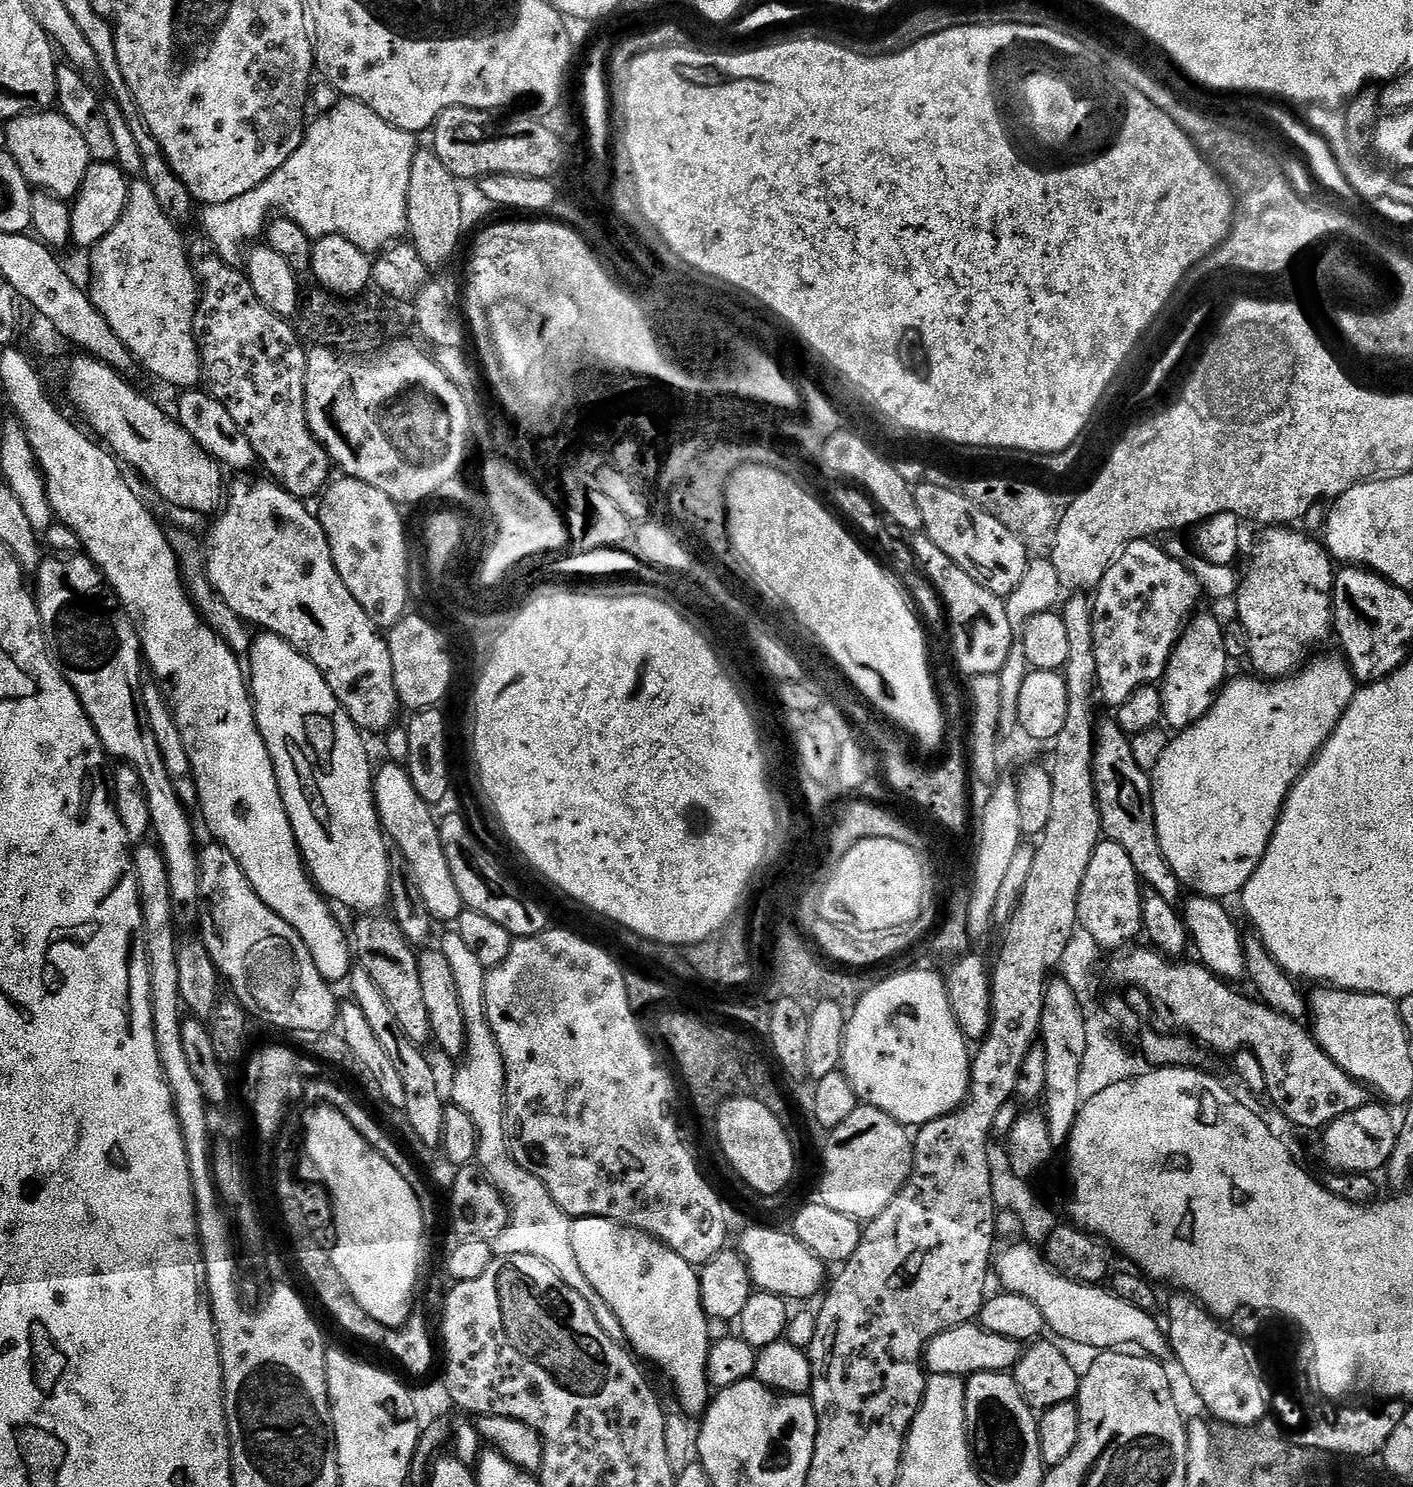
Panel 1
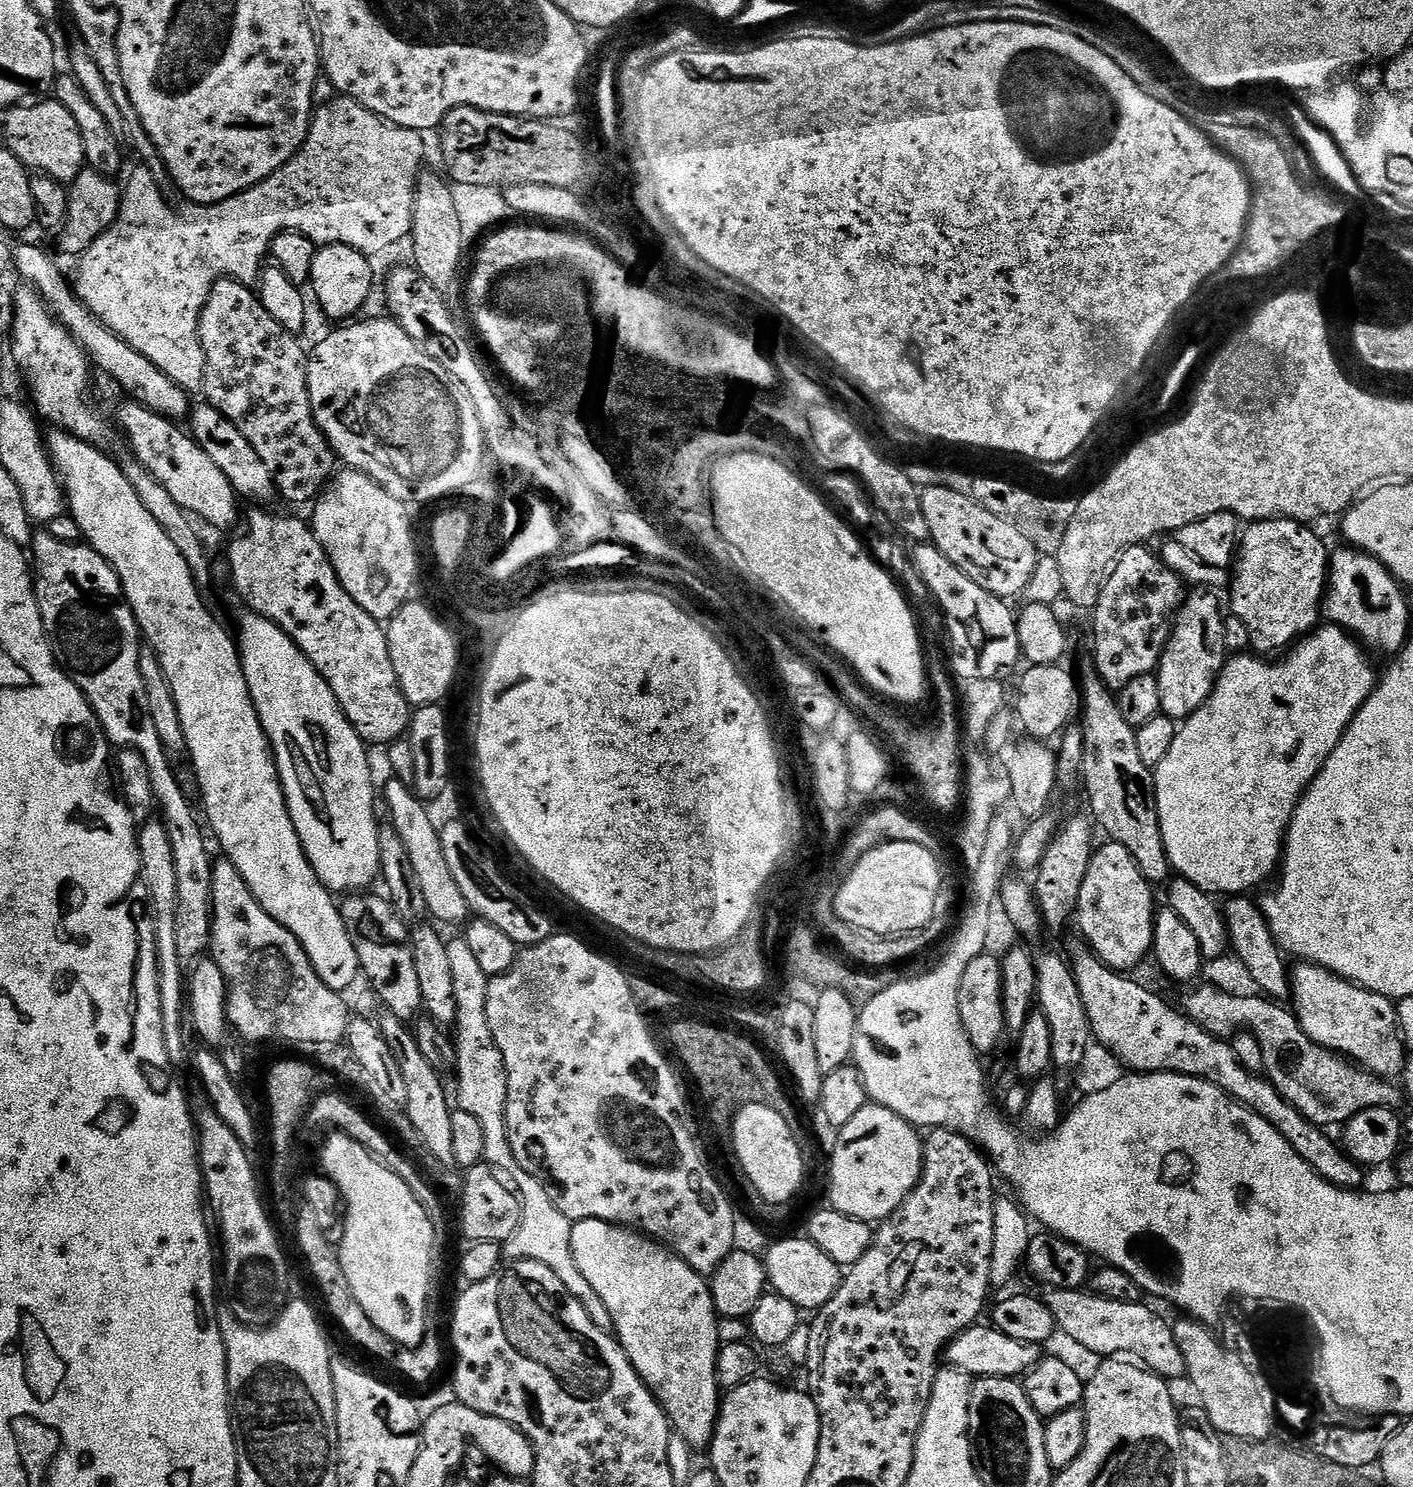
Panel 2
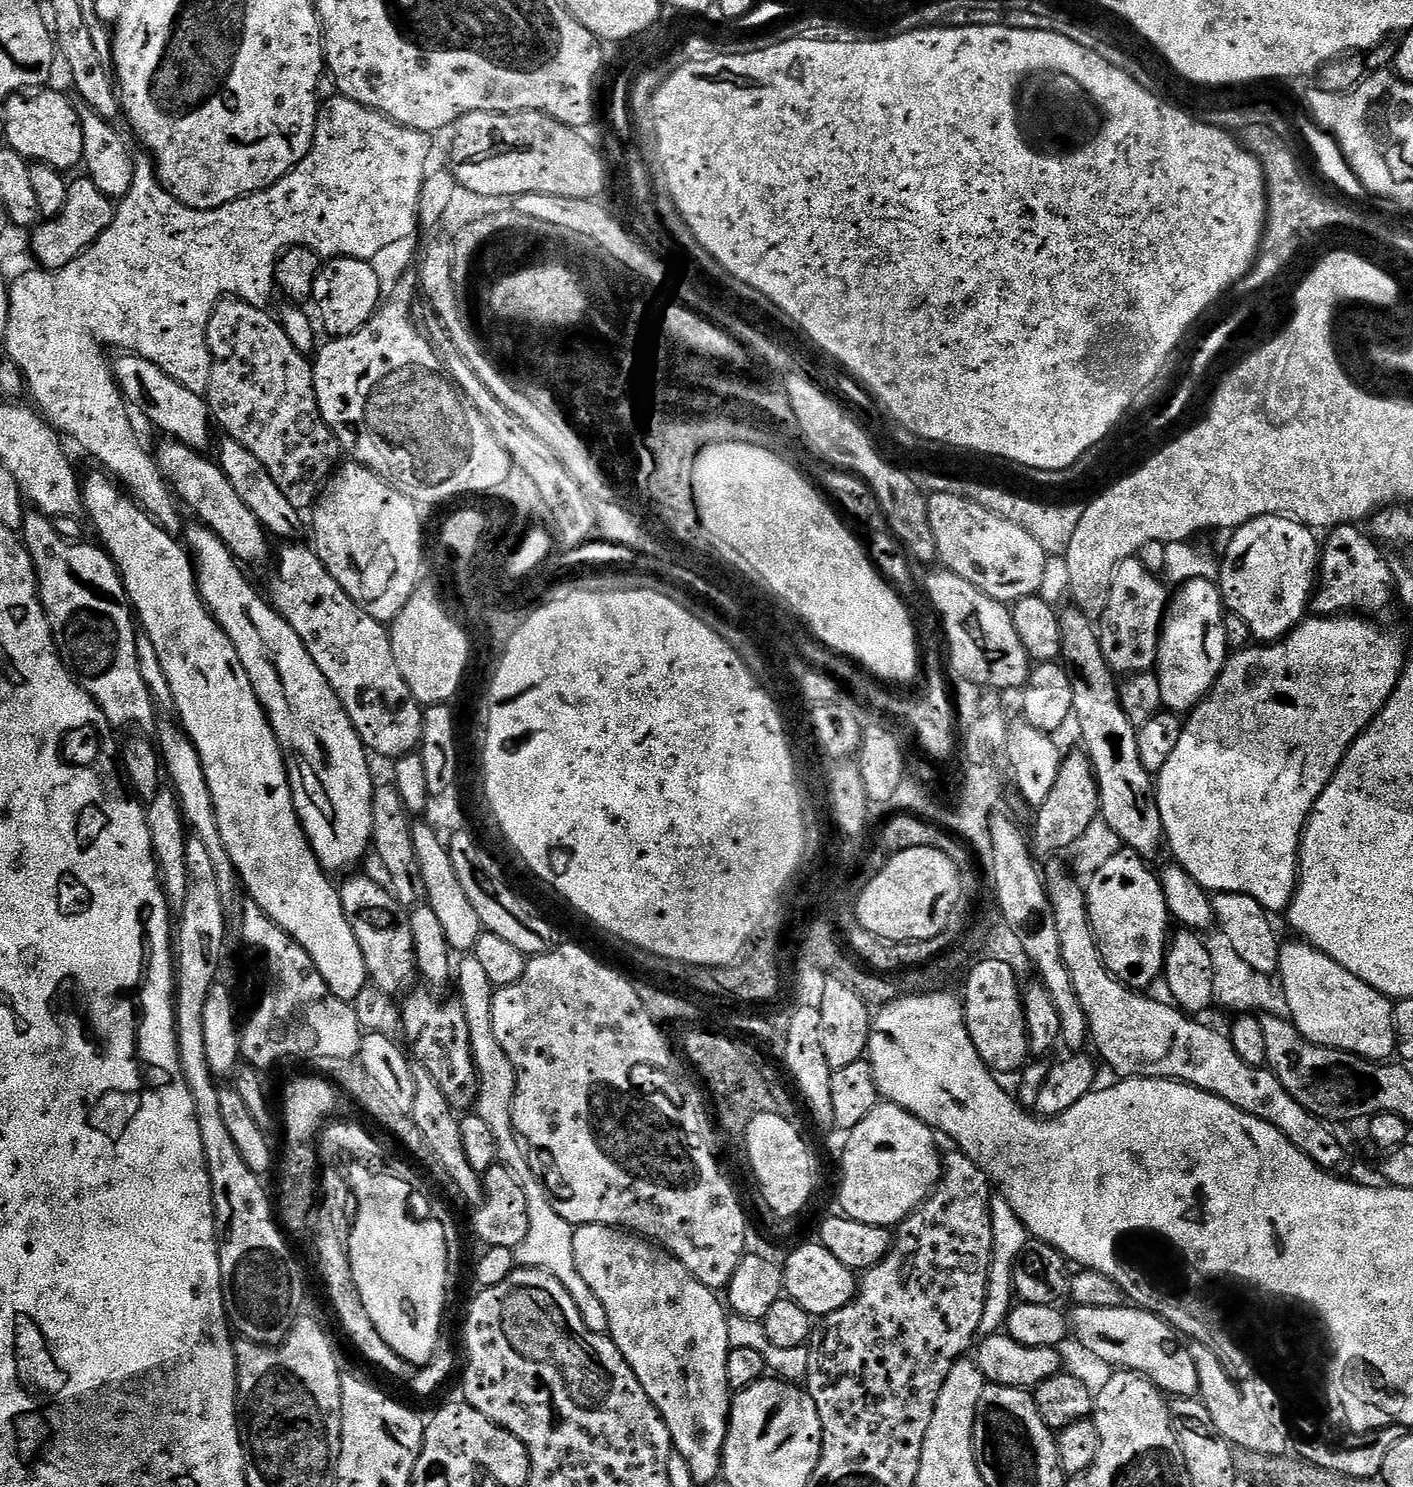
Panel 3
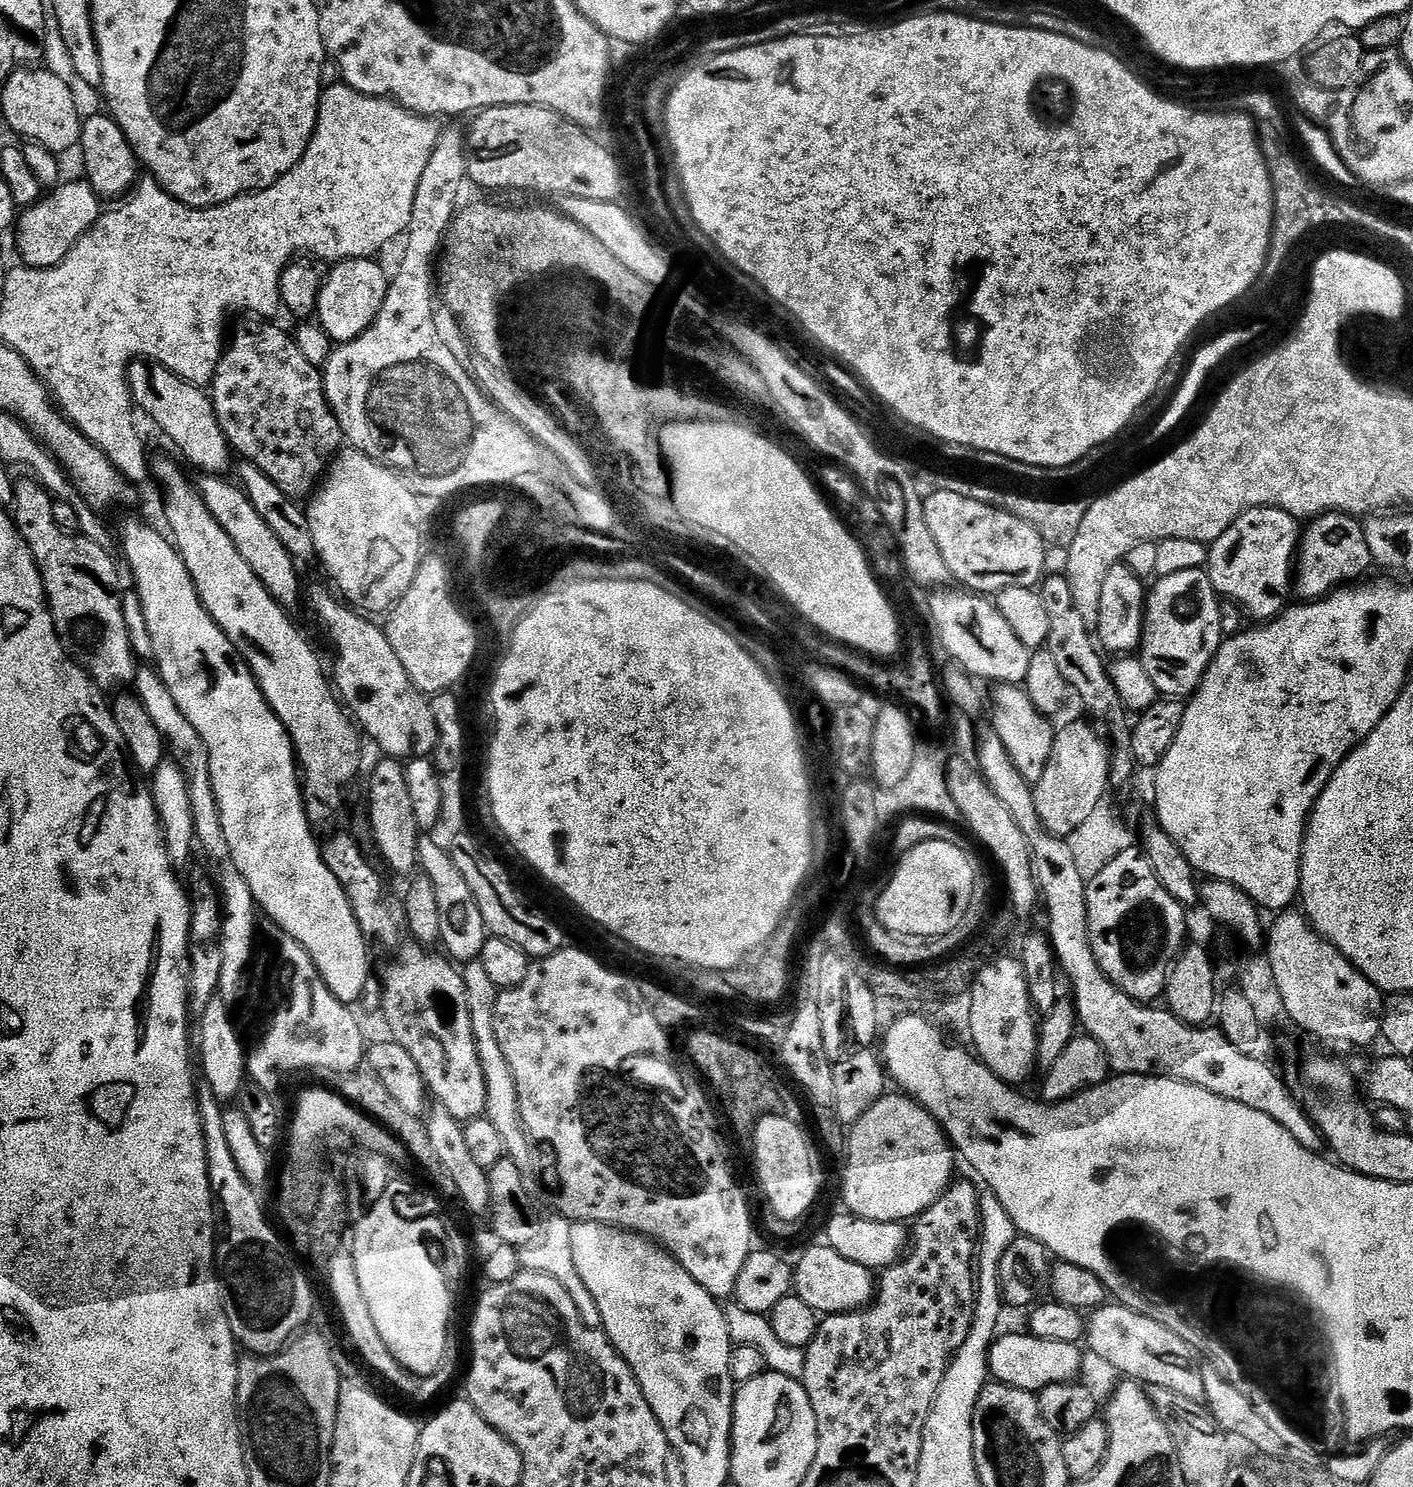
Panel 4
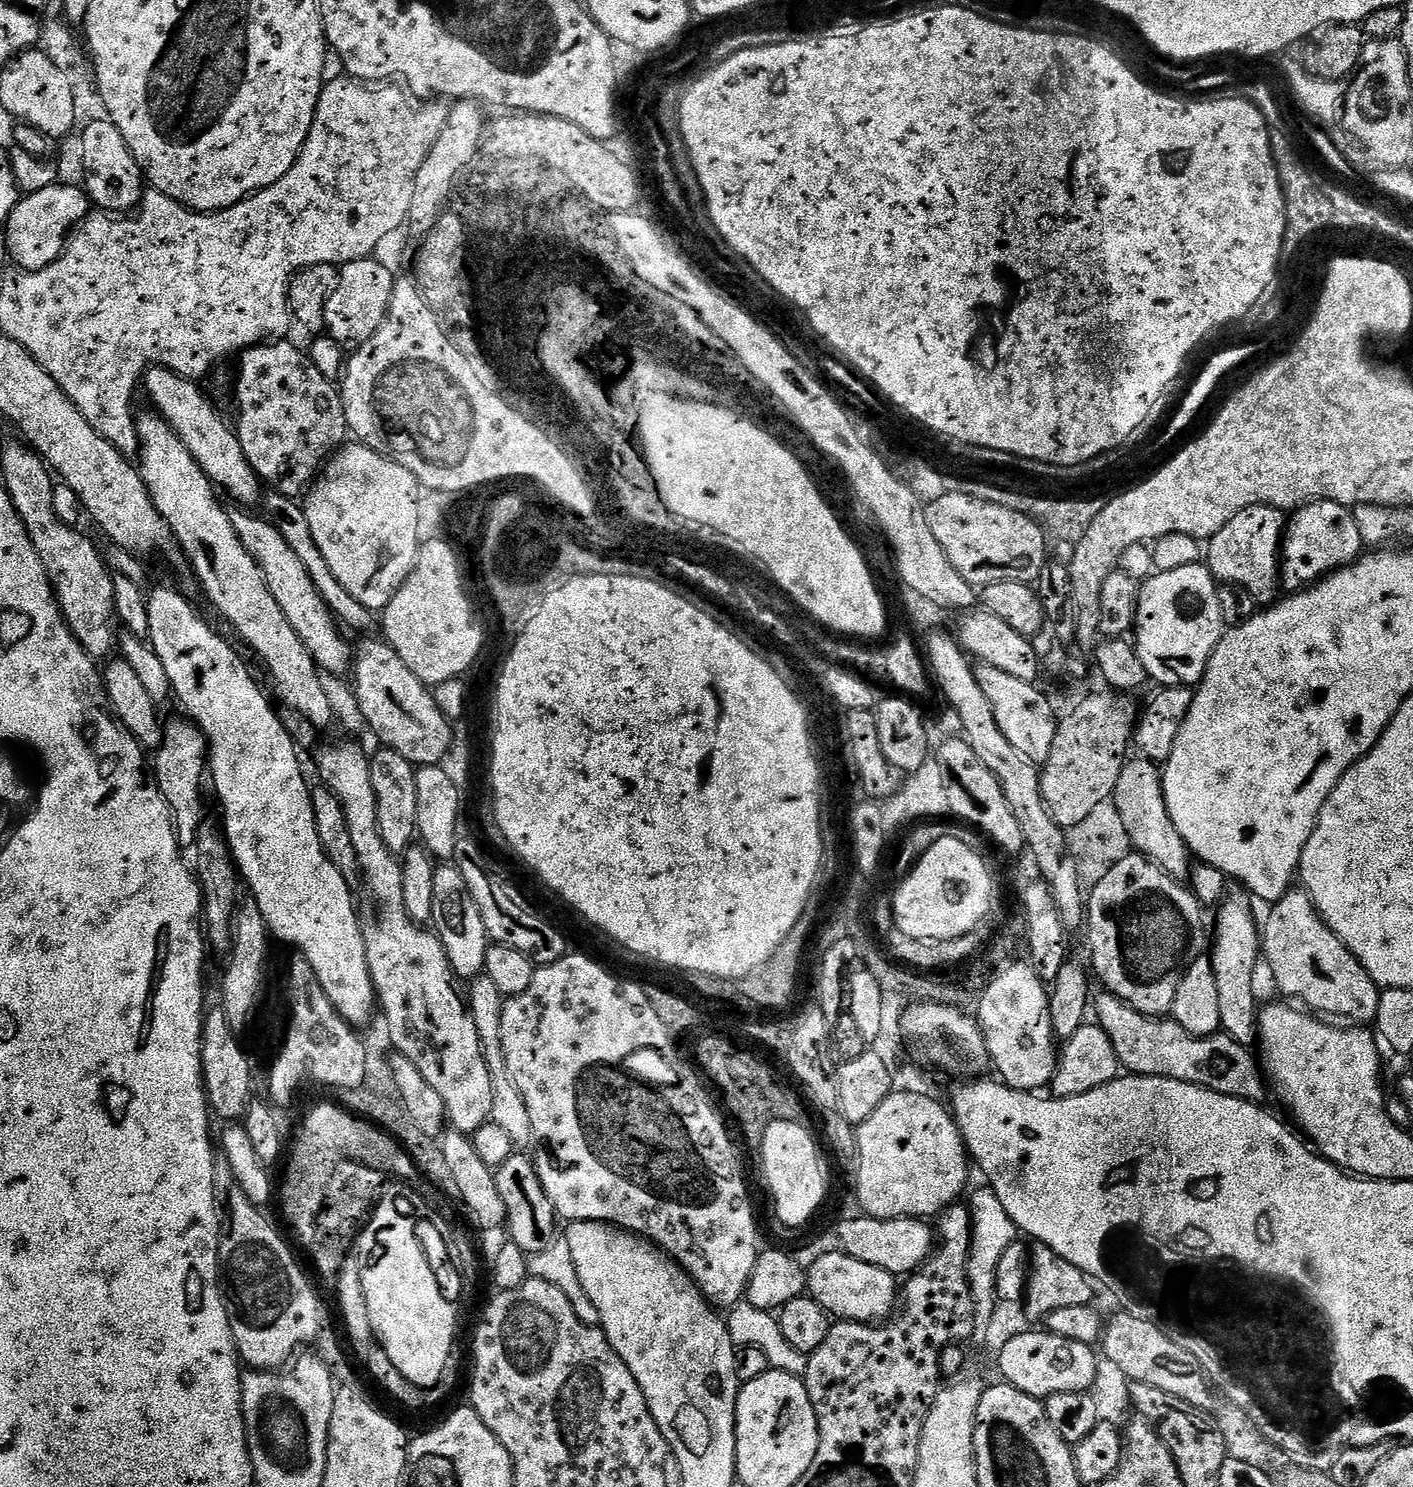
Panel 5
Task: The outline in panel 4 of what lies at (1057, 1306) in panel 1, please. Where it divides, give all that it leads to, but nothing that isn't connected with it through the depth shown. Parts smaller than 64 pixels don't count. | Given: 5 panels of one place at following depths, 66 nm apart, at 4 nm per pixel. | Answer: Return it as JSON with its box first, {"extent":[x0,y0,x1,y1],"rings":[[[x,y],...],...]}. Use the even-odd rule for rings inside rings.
{"extent":[1086,1302,1206,1404],"rings":[[[1108,1302],[1087,1317],[1086,1344],[1092,1347],[1098,1359],[1117,1368],[1121,1377],[1145,1386],[1166,1386],[1166,1390],[1175,1390],[1177,1394],[1190,1398],[1190,1402],[1204,1404],[1206,1401],[1204,1373],[1196,1353],[1178,1338],[1178,1334],[1166,1330],[1166,1326],[1154,1322],[1154,1318],[1146,1318],[1123,1304]]]}

